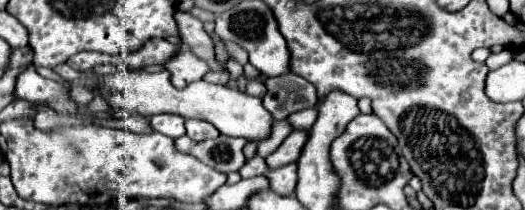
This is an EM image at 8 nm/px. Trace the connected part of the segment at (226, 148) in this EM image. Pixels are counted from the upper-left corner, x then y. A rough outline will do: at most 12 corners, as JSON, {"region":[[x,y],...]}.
{"region":[[175,139],[179,151],[221,173],[241,169],[245,139]]}

